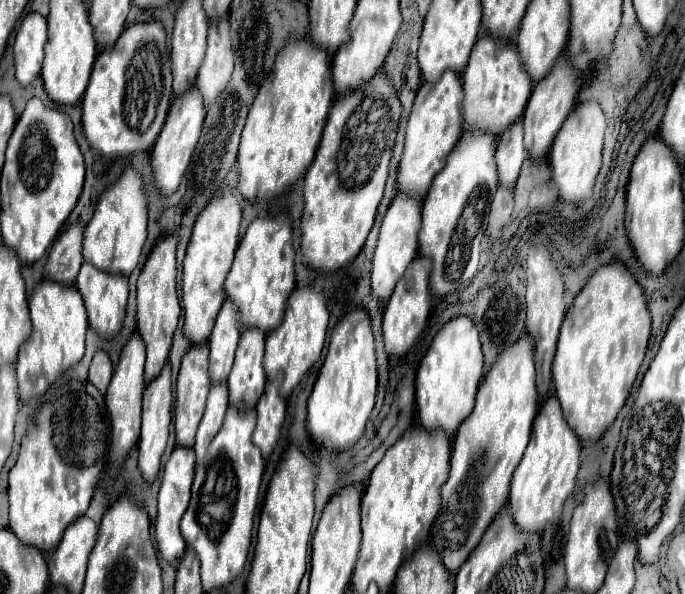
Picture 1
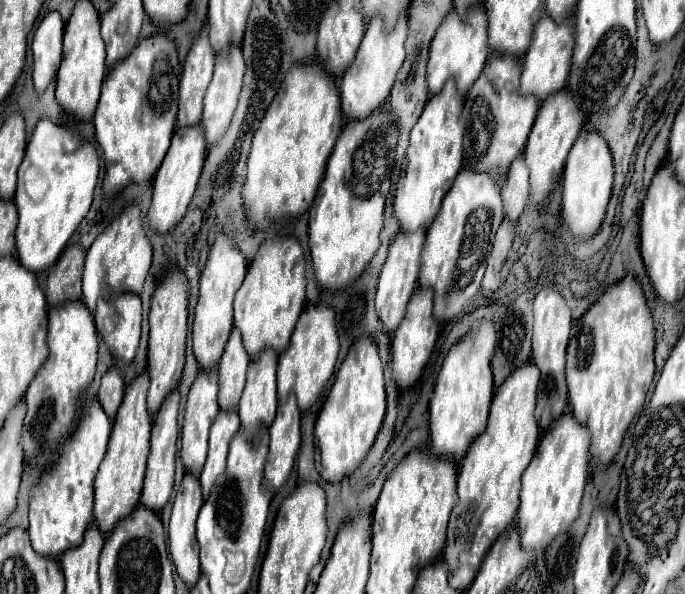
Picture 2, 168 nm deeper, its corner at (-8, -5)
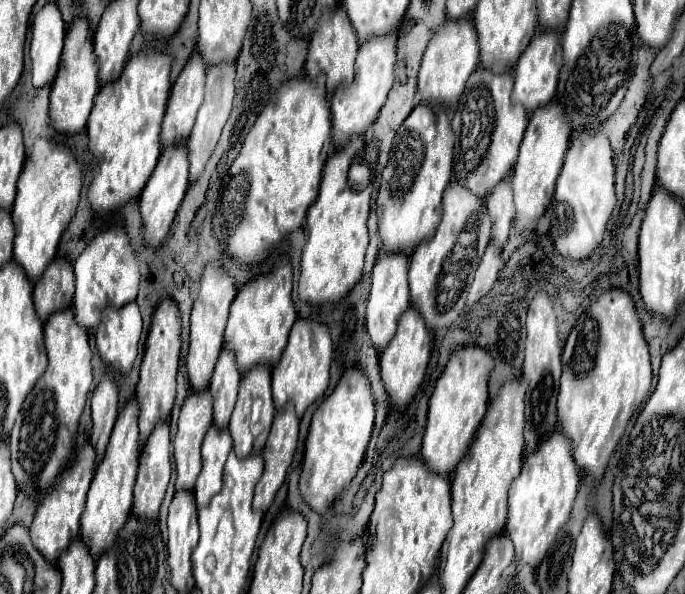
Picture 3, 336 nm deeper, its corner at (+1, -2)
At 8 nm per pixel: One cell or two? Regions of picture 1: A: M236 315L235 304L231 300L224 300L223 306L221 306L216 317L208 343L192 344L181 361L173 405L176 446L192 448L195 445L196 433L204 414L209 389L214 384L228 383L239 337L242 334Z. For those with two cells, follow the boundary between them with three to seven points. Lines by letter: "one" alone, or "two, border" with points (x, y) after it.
A: two, border (208, 343), (207, 370), (212, 384)

